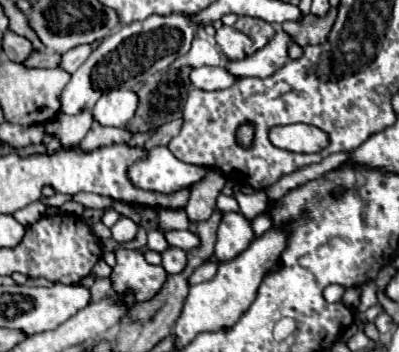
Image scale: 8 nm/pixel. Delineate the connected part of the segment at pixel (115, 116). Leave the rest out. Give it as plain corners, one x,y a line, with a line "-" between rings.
114,89
98,99
92,109
92,117
104,127
122,127
134,117
136,107
138,95
134,91

